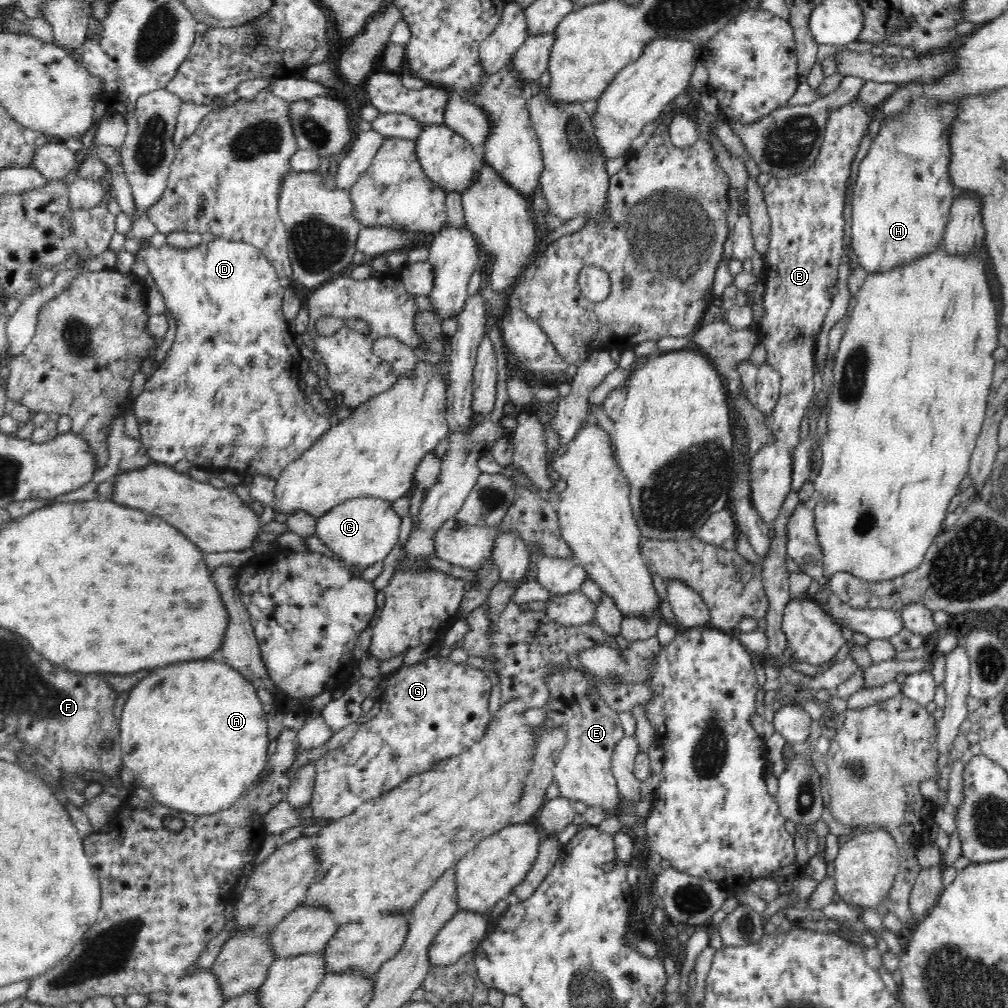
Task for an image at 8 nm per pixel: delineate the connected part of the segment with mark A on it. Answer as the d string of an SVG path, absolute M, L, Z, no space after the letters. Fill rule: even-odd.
M206 660L184 662L184 664L174 664L168 668L158 668L144 680L140 680L136 686L129 691L128 702L120 716L119 732L122 740L122 762L130 770L134 770L134 779L137 785L149 790L151 796L164 806L180 812L202 816L202 814L214 814L219 810L228 810L246 792L251 788L254 782L258 781L262 769L266 766L268 758L268 718L262 707L262 702L256 694L256 685L251 683L240 671L232 668L226 662L216 663L215 661Z

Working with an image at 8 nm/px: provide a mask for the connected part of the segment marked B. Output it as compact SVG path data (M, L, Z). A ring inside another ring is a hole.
M854 103L840 106L828 114L826 120L826 132L824 142L820 148L820 155L813 168L804 170L800 174L792 174L786 178L772 177L762 188L764 200L767 204L768 214L771 220L770 242L765 254L764 269L766 270L766 282L764 287L764 316L756 325L759 343L764 344L766 360L774 370L781 374L781 385L777 405L765 416L766 426L771 430L773 439L765 444L756 454L753 454L750 462L750 496L752 510L767 524L778 517L788 497L792 492L792 450L800 444L800 434L811 420L812 409L815 402L814 391L814 361L816 358L816 341L824 318L833 304L833 295L830 288L836 286L838 280L838 268L840 258L844 250L844 206L846 202L846 183L852 170L851 166L862 137L868 130L871 117L864 111L866 104Z

